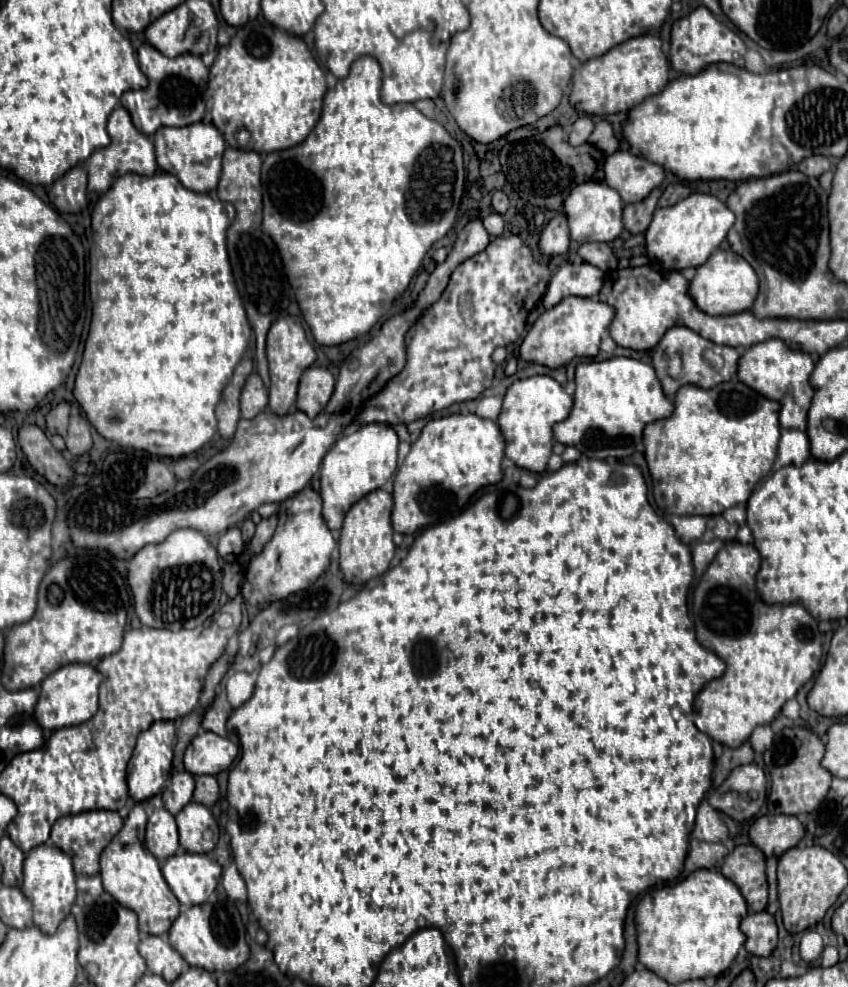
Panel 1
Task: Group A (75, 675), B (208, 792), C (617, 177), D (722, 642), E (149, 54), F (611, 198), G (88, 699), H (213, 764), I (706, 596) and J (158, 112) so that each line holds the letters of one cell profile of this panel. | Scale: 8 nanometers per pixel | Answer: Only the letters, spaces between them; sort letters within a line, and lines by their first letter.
A G
B
C
D I
E J
F
H

